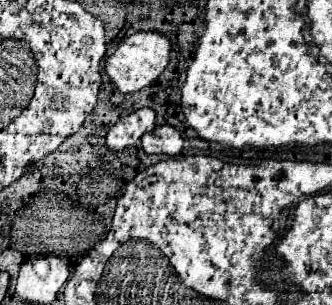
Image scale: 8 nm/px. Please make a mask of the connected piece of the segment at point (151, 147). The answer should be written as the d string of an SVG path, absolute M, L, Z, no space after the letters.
M165 124L157 126L153 132L143 134L141 146L147 154L167 154L167 156L177 156L183 150L183 136L177 128Z

